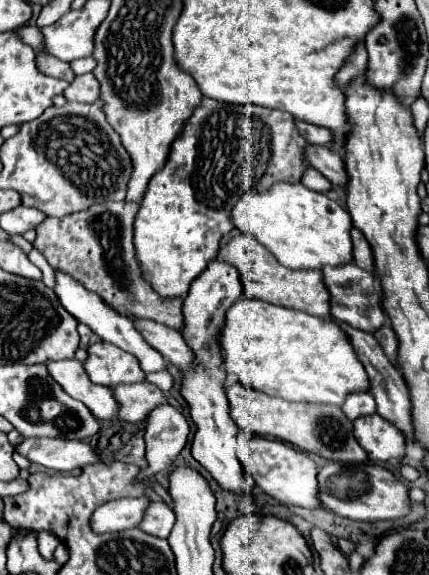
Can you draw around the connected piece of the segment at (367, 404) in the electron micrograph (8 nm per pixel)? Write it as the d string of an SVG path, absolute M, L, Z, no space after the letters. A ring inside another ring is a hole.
M359 392L359 394L351 394L345 404L341 406L341 410L345 412L345 416L349 420L355 420L359 416L367 416L367 414L375 414L377 406L375 400L371 396L371 392Z

